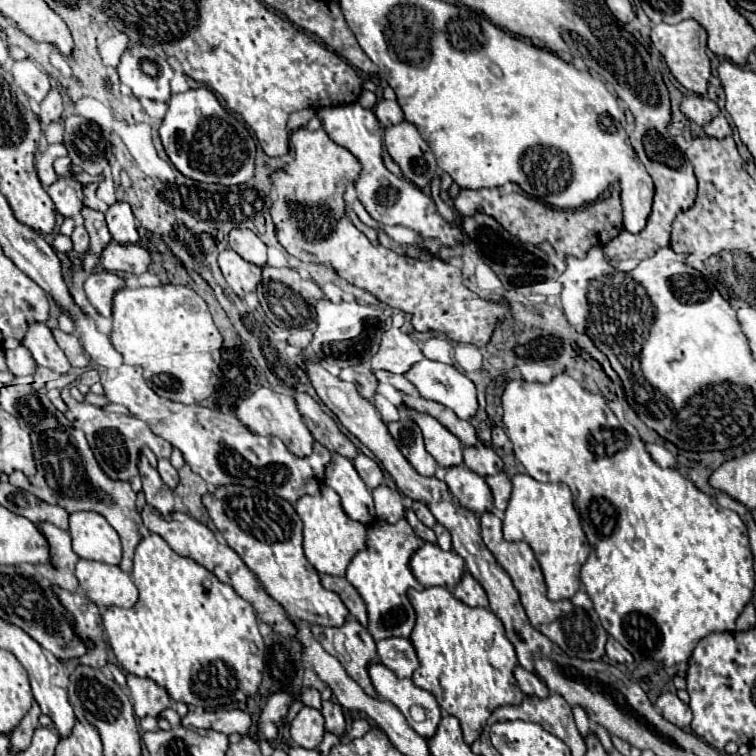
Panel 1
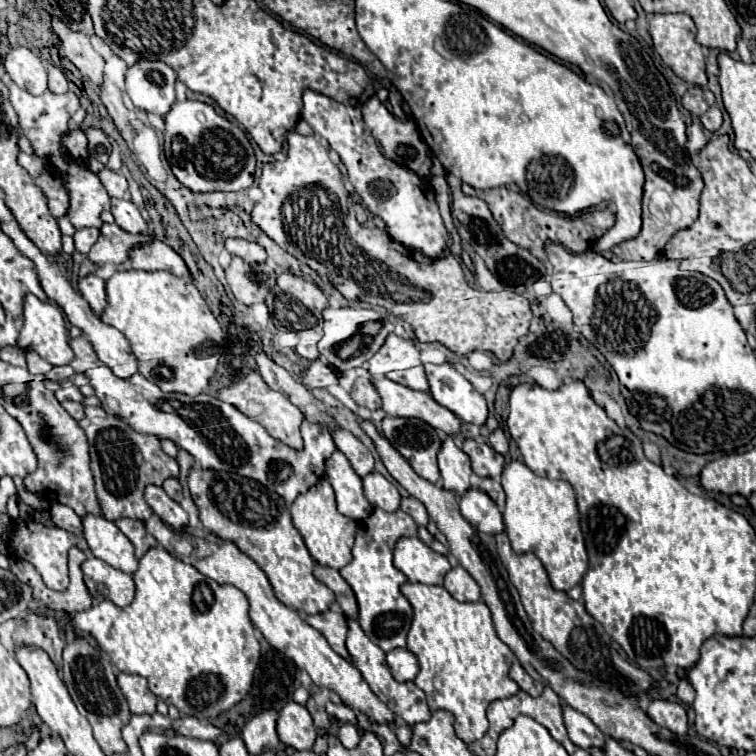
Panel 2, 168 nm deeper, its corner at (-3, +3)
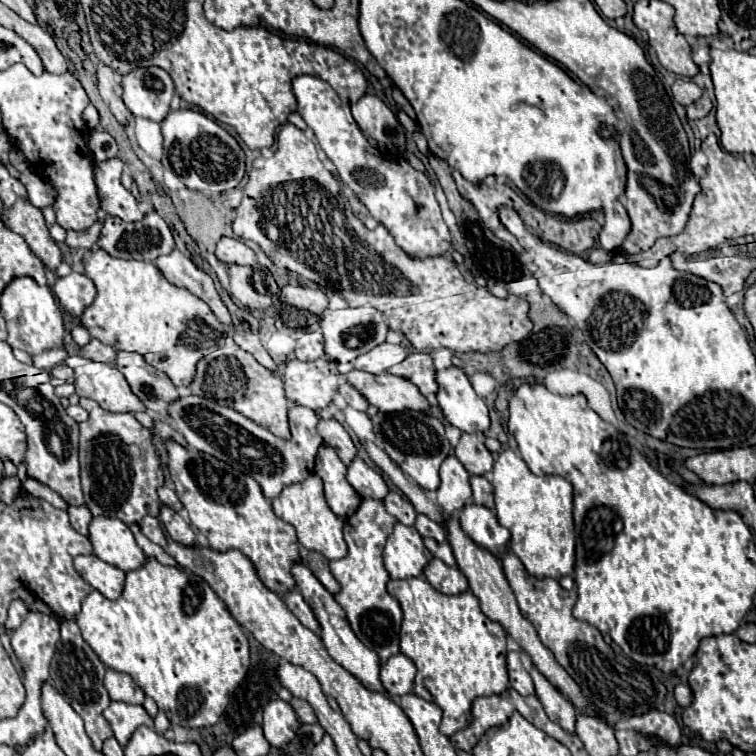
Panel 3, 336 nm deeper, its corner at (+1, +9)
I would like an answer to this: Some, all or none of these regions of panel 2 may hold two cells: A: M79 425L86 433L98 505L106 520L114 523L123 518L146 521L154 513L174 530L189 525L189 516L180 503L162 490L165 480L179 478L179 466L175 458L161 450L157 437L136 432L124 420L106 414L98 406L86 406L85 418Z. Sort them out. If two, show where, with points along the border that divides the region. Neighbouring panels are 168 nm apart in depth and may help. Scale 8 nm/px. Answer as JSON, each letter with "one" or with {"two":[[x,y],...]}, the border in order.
{"A":{"two":[[161,487],[149,484],[143,491],[143,498],[153,512]]}}

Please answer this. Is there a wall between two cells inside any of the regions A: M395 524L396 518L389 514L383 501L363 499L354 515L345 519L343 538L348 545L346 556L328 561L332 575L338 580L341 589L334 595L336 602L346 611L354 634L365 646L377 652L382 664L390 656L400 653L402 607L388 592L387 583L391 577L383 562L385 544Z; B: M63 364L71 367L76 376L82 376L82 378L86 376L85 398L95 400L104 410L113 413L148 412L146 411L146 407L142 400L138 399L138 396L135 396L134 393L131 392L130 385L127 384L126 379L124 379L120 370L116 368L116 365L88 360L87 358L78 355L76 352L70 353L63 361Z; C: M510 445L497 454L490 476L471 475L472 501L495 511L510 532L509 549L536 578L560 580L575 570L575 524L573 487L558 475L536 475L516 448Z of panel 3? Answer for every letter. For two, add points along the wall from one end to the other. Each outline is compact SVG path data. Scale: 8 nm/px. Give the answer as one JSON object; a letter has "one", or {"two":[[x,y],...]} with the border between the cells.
{"A":"one","B":"one","C":{"two":[[490,476],[493,493],[495,510]]}}

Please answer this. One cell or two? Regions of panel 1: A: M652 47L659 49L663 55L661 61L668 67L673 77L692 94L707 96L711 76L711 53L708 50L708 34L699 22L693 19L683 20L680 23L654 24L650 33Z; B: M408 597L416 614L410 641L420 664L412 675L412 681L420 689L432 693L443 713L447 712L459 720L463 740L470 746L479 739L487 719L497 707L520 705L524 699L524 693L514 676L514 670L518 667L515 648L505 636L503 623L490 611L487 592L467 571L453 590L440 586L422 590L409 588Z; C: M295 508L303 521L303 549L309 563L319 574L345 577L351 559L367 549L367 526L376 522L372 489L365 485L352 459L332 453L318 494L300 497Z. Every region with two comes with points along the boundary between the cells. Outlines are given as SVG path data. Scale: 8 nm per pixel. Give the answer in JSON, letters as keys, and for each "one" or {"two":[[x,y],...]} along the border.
{"A":"one","B":{"two":[[452,590],[452,594],[465,604],[489,608]]},"C":{"two":[[323,484],[327,484],[337,493],[342,510],[349,517],[362,522],[366,526]]}}

